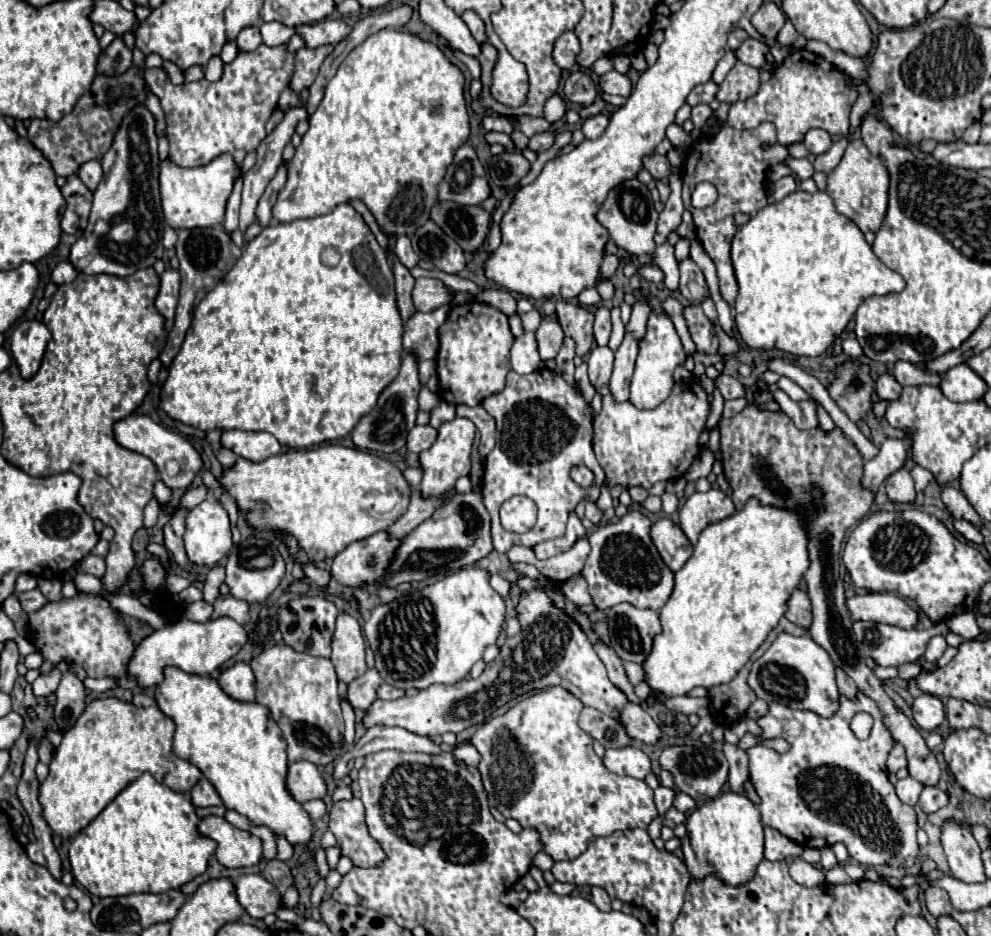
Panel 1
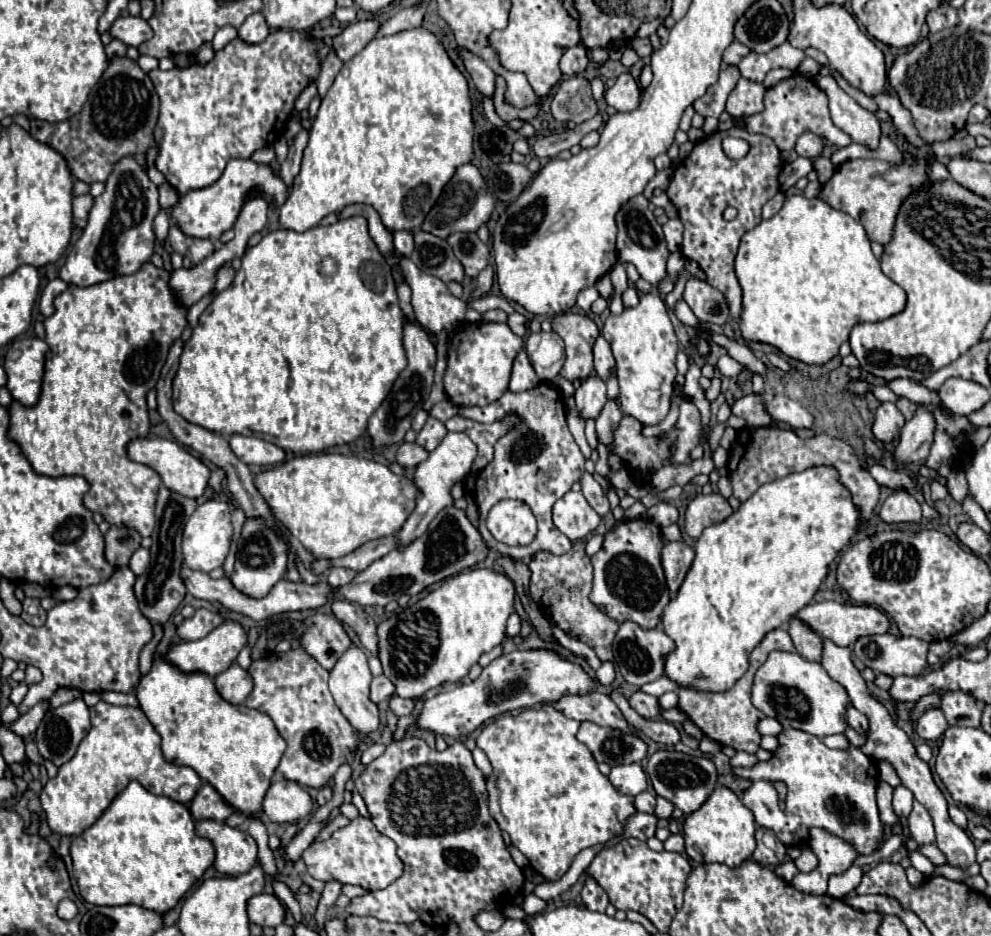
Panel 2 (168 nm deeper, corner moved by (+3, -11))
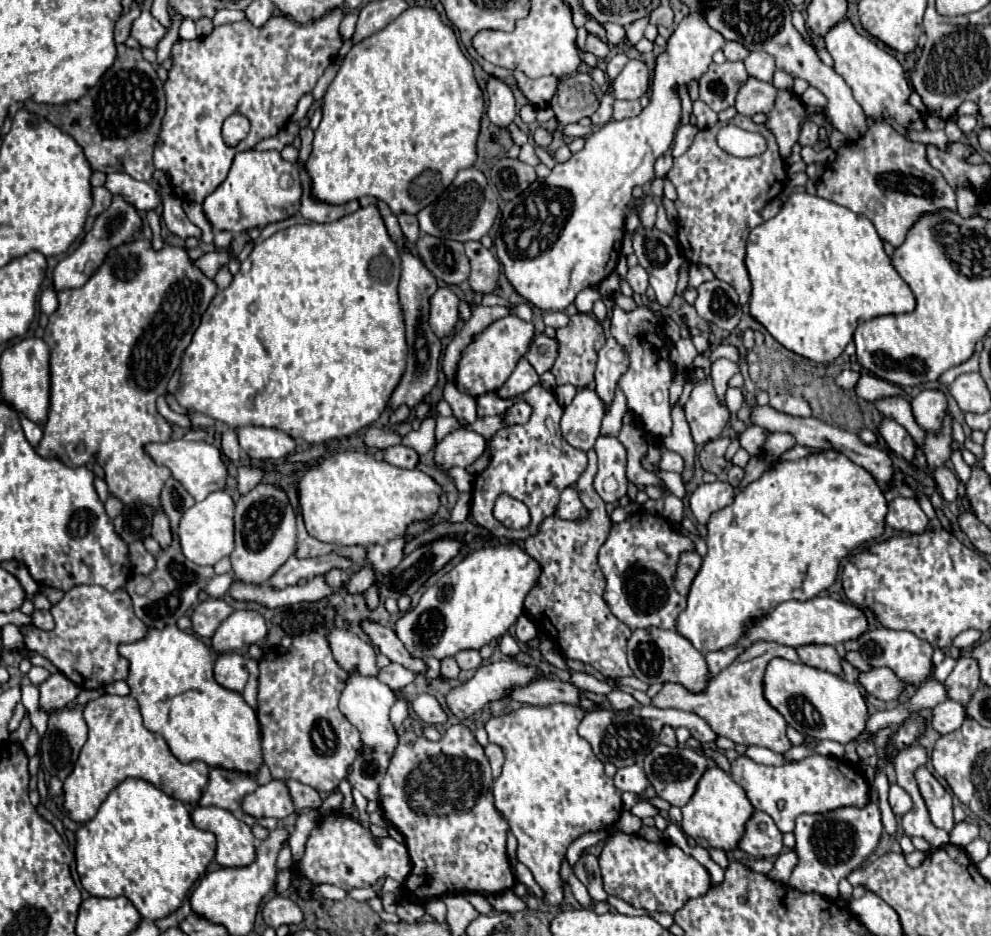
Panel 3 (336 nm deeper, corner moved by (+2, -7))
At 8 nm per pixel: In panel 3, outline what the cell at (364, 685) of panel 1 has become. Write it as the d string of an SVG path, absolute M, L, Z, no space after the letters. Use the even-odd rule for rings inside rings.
M390 663L388 667L380 669L378 679L380 679L382 683L386 683L390 689L396 691L396 689L402 689L402 687L406 687L408 683L412 683L412 681L414 681L414 673L412 673L410 669L406 669L406 667L398 665L398 663Z

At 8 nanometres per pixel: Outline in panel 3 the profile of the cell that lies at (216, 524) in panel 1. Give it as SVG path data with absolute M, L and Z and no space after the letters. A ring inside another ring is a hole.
M214 491L182 515L178 537L184 555L196 565L214 565L234 551L234 501L226 491Z

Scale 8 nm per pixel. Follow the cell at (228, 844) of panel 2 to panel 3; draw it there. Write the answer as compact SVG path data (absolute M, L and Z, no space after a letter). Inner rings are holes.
M196 807L192 811L192 821L198 829L216 835L216 861L222 867L246 867L254 861L258 839L234 813L220 807Z

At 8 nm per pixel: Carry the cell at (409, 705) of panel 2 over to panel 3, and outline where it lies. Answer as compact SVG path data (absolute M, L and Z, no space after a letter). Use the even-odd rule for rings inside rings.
M424 693L424 695L418 695L414 701L412 701L412 709L414 713L428 725L434 725L434 723L444 723L446 721L446 711L440 707L440 703Z

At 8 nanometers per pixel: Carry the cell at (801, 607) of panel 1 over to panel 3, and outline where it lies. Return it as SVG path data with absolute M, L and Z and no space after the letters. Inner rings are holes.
M802 645L796 651L800 655L800 661L810 667L818 667L822 671L830 671L836 675L842 673L840 657L832 645Z

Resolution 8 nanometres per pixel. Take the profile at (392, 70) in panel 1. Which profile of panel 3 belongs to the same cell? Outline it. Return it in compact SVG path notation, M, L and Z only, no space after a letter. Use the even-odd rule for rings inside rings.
M410 7L406 9L398 19L394 19L390 25L386 25L382 31L366 37L362 43L356 43L350 53L346 55L344 63L340 65L334 81L330 83L326 95L324 95L324 107L322 107L322 123L314 131L314 147L312 153L306 161L306 173L310 175L312 183L312 197L320 203L328 205L344 205L352 199L360 199L366 195L372 195L380 201L384 201L394 215L400 213L412 213L416 215L420 209L430 205L456 177L460 169L472 167L476 161L476 137L480 131L480 117L484 113L484 97L482 91L474 79L474 69L472 63L464 57L464 53L458 47L454 31L444 25L434 9L424 9L424 7Z

